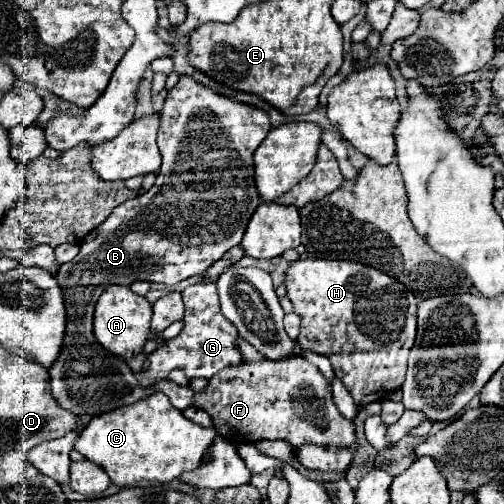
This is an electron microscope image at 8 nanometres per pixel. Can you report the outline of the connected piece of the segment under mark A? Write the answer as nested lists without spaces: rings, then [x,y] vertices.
[[[110,285],[104,289],[96,303],[96,313],[94,313],[94,335],[96,341],[104,347],[110,349],[110,353],[122,357],[128,361],[130,357],[138,355],[148,341],[150,333],[150,319],[152,319],[152,305],[146,301],[146,297],[140,297],[130,291],[130,287],[120,287],[120,285]]]

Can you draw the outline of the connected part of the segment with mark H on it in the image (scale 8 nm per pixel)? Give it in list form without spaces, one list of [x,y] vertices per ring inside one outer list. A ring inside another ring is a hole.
[[[308,257],[290,263],[284,283],[294,313],[302,319],[298,343],[330,359],[358,407],[384,401],[392,389],[402,387],[406,359],[416,339],[418,301],[400,281],[354,261]],[[340,341],[352,343],[352,349],[338,349]]]

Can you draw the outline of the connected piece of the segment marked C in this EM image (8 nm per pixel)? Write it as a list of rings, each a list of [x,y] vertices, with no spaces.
[[[156,391],[142,401],[92,417],[76,439],[74,449],[88,461],[100,465],[112,483],[118,487],[130,487],[138,481],[168,483],[184,471],[194,471],[202,463],[214,437],[214,429],[194,425],[164,393]]]

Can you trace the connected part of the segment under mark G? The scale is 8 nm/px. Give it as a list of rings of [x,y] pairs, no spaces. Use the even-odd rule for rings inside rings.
[[[216,283],[190,285],[182,291],[182,299],[186,305],[182,333],[178,337],[170,339],[170,343],[164,343],[154,353],[150,353],[146,363],[144,363],[144,371],[140,375],[154,379],[154,381],[160,381],[160,379],[168,379],[170,371],[180,369],[186,373],[186,377],[210,379],[224,367],[240,365],[242,353],[234,345],[238,331],[234,329],[234,325],[230,325],[226,321],[226,317],[220,311],[220,299],[218,299]]]

